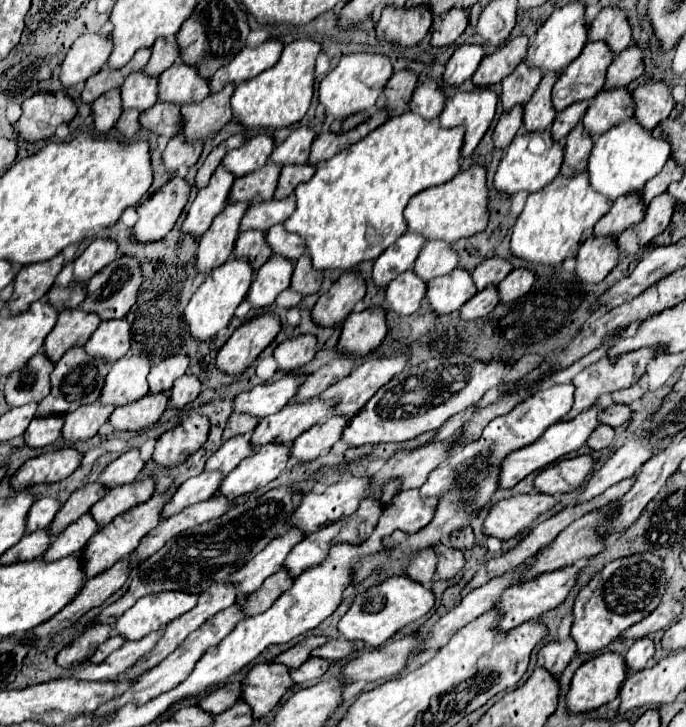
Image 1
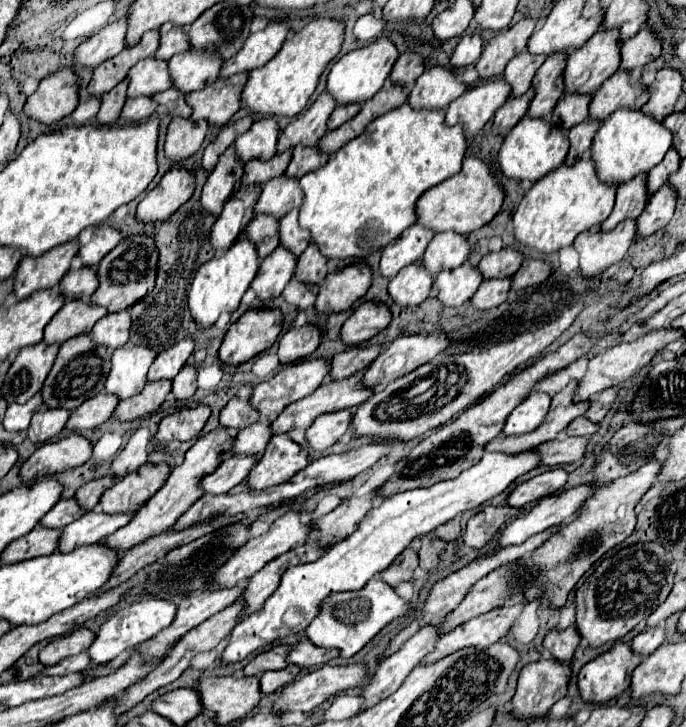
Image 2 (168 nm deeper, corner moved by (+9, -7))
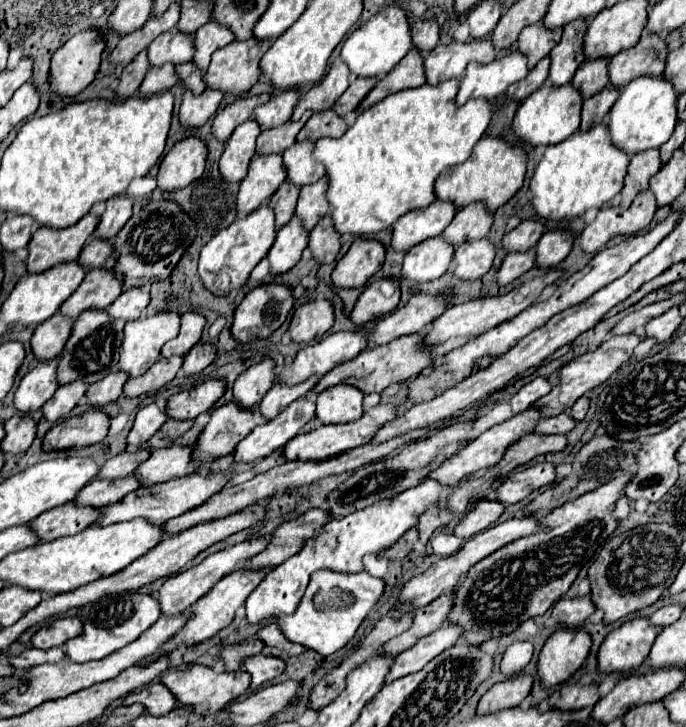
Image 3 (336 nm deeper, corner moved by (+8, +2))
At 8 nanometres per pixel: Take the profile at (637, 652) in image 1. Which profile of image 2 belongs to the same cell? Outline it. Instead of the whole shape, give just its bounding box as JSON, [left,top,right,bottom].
[631,624,665,658]

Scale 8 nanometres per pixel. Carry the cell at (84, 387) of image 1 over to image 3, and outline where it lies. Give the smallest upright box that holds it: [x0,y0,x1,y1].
[58,309,124,385]

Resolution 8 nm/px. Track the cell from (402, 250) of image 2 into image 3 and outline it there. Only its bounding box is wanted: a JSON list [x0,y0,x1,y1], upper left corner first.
[392,199,456,251]

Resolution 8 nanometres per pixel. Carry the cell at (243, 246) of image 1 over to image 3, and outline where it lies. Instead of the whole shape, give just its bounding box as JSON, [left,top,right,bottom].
[270,181,300,229]

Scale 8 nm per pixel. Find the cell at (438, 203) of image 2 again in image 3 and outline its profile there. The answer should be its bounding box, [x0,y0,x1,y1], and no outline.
[436,135,528,211]

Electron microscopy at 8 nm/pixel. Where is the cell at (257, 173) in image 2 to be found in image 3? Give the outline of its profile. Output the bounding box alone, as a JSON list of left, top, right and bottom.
[256,111,312,155]

